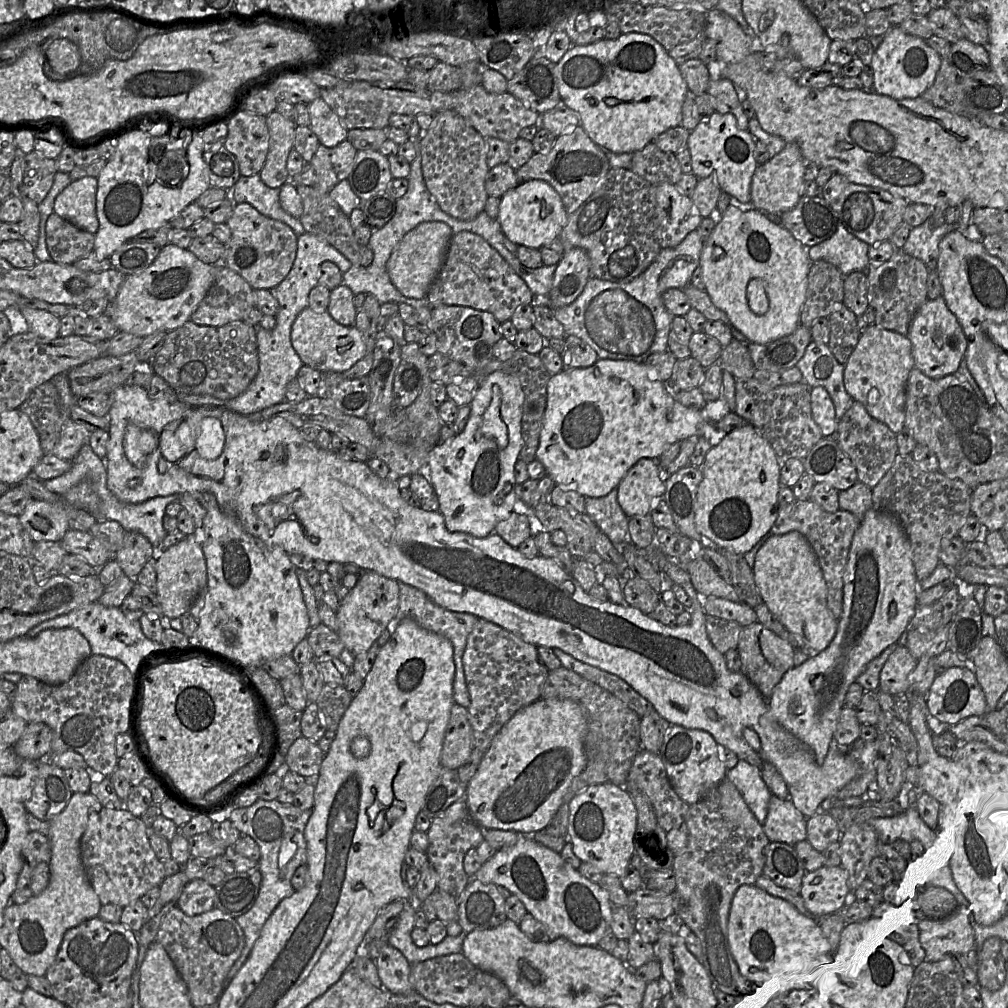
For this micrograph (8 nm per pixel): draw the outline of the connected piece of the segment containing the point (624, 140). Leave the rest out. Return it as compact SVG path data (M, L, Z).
M621 34L619 38L614 40L602 39L584 46L572 45L561 60L556 64L556 67L558 90L561 102L579 114L581 119L580 126L585 130L590 139L603 149L618 154L634 153L642 150L647 144L653 142L653 140L661 133L670 128L680 126L681 124L682 106L688 94L687 84L679 71L679 65L669 56L668 51L647 34Z

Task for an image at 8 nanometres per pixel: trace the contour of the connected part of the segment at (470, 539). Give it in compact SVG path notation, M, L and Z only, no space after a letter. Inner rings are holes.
M125 383L114 389L110 394L111 406L108 413L109 419L109 440L107 443L107 453L105 456L105 464L107 469L107 487L114 496L120 501L130 504L137 504L145 502L154 497L165 497L172 494L183 493L197 493L206 492L215 496L218 504L225 511L230 511L236 515L244 530L253 537L261 540L267 545L272 547L279 547L288 554L302 554L312 558L314 561L338 562L341 564L354 564L364 571L372 571L378 575L384 576L389 579L393 579L397 582L405 583L409 586L415 587L423 591L435 604L440 607L446 608L455 612L470 613L488 622L497 624L498 626L516 634L524 641L534 644L536 646L546 646L549 648L559 648L570 654L574 658L587 663L591 666L597 667L601 670L615 674L626 681L633 689L635 689L640 695L646 698L652 705L655 711L657 711L664 719L666 719L671 725L679 725L688 729L699 729L708 732L713 736L715 741L736 753L739 759L744 759L749 753L757 753L764 761L770 762L775 766L781 777L783 778L788 792L790 801L795 808L800 811L807 819L813 816L815 813L819 813L820 804L827 798L833 798L836 794L847 785L858 773L859 764L854 760L848 752L838 746L834 741L831 742L828 753L822 762L817 763L814 751L804 742L795 737L788 730L783 728L775 719L770 711L768 705L768 699L764 697L756 686L742 673L734 672L728 669L724 654L720 653L711 643L707 631L706 631L706 612L704 608L704 597L698 594L695 602L691 605L689 611L692 613L692 619L688 625L685 626L666 626L653 618L650 615L643 613L637 608L626 604L615 604L609 601L599 601L586 592L581 585L556 561L551 558L537 555L536 557L529 558L522 554L517 548L513 548L507 544L498 534L492 532L486 537L477 538L472 535L463 532L450 532L445 526L444 517L439 511L425 511L420 507L414 507L405 502L400 496L400 488L397 485L396 480L389 478L380 478L374 474L371 469L364 462L357 462L354 460L342 460L338 457L336 450L328 449L324 450L319 448L315 442L306 440L300 433L300 431L291 425L286 420L275 417L269 420L252 421L246 415L239 414L227 408L220 408L221 415L217 418L223 429L224 434L224 446L220 457L210 459L202 457L198 450L193 450L175 462L167 460L161 453L160 449L160 437L166 426L172 422L183 419L193 408L182 401L170 402L162 399L153 399L148 395L147 389ZM130 428L139 428L140 430L148 431L152 433L156 438L156 448L146 456L143 466L136 466L128 460L126 455L126 443L129 436Z

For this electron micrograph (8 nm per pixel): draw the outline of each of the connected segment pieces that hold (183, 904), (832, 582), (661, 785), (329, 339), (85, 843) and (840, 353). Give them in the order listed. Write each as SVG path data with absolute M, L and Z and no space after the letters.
M204 879L189 881L183 888L176 906L188 916L195 916L215 908L215 887Z
M797 499L790 504L779 504L777 519L770 530L773 535L798 531L806 537L817 556L827 585L827 606L836 618L842 612L843 574L853 536L859 525L859 520L851 512L842 509L827 512L811 499Z
M640 750L628 778L648 797L663 830L668 832L685 823L690 805L674 791L658 753Z
M307 307L296 317L291 330L291 344L304 365L325 372L344 372L366 354L366 345L355 326L336 322L327 312L316 312Z
M103 807L93 814L81 838L81 860L87 877L102 905L130 905L165 879L163 863L151 848L147 829L139 817L127 809Z
M842 303L827 317L830 326L828 347L843 365L847 363L860 338L856 318Z

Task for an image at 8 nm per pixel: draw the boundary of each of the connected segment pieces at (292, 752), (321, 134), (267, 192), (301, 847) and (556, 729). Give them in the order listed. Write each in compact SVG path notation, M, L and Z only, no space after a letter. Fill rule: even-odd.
M300 737L288 749L284 763L288 770L315 783L324 756L316 742Z
M321 97L309 103L308 106L309 127L318 137L320 144L333 148L347 139L348 129Z
M259 174L242 176L227 190L227 198L234 203L249 203L261 214L282 221L292 228L297 235L306 231L300 219L288 214L280 205L280 188L270 188L260 178Z
M259 799L247 808L233 808L229 821L244 836L252 838L260 848L258 870L262 882L257 899L252 908L236 918L236 922L244 933L244 947L226 977L226 985L237 974L249 957L252 948L260 936L261 930L279 903L295 893L291 879L298 867L306 864L307 845L304 830L312 810L301 810L293 805L283 805L279 801Z
M539 698L518 711L493 738L467 785L465 801L474 821L483 829L514 831L518 834L544 829L561 806L573 779L586 766L587 732L588 721L584 710L570 699Z

